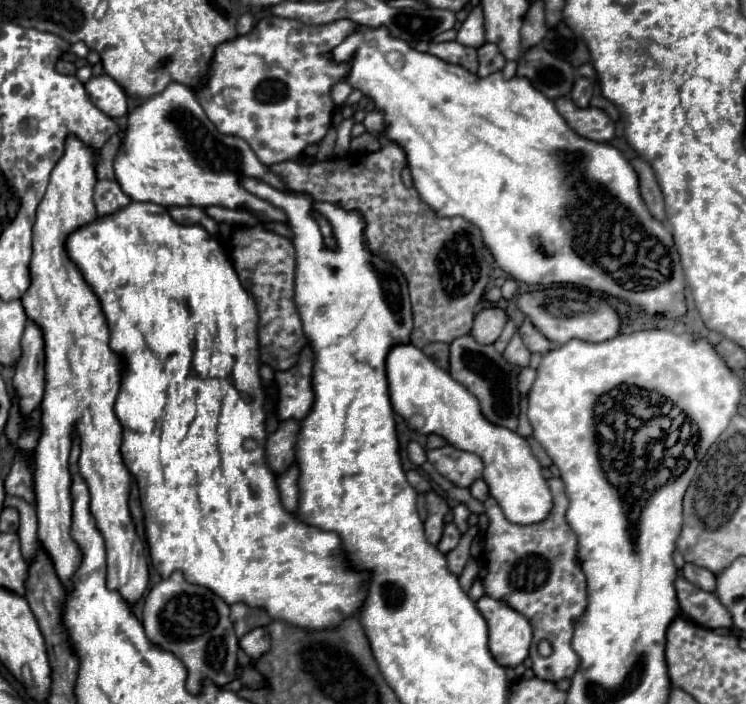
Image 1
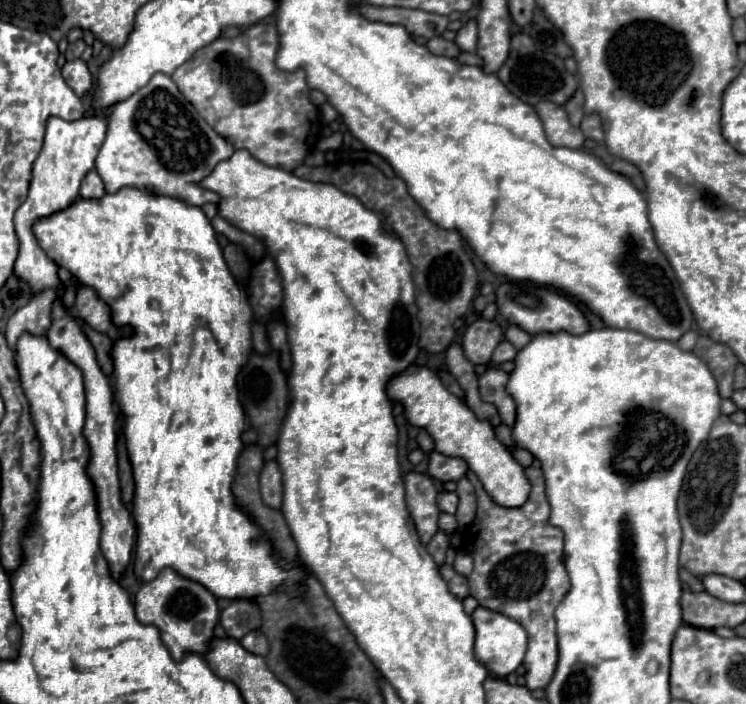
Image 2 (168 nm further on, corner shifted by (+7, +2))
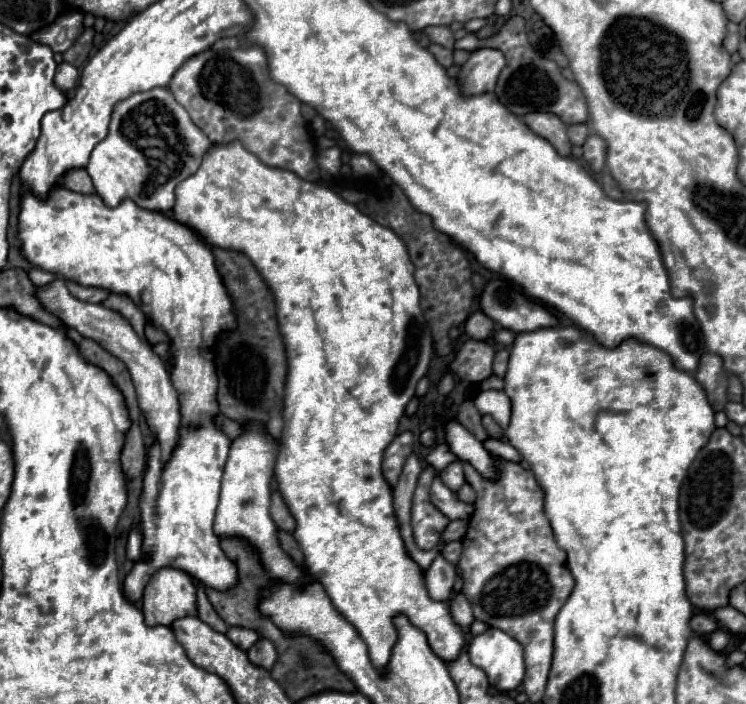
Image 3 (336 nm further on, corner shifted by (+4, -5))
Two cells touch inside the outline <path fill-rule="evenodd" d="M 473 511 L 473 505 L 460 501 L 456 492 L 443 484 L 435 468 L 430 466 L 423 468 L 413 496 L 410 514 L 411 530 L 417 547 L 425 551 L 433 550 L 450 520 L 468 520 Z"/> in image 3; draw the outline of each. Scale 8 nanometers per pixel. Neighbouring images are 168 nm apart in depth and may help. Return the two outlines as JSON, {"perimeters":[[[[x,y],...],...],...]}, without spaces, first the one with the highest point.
{"perimeters":[[[[423,468],[412,500],[410,525],[415,543],[419,549],[433,550],[440,541],[441,532],[450,520],[431,504],[430,489],[436,477],[436,469]]],[[[438,475],[431,484],[430,501],[449,520],[468,520],[474,511],[474,506],[460,501],[456,492],[445,486]]]]}

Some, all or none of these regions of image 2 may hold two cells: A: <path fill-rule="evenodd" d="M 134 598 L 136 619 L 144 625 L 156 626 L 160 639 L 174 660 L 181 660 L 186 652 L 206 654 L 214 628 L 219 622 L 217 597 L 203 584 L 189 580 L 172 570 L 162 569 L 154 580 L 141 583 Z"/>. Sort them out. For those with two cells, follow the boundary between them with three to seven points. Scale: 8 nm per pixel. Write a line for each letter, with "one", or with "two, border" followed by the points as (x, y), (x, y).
A: one

